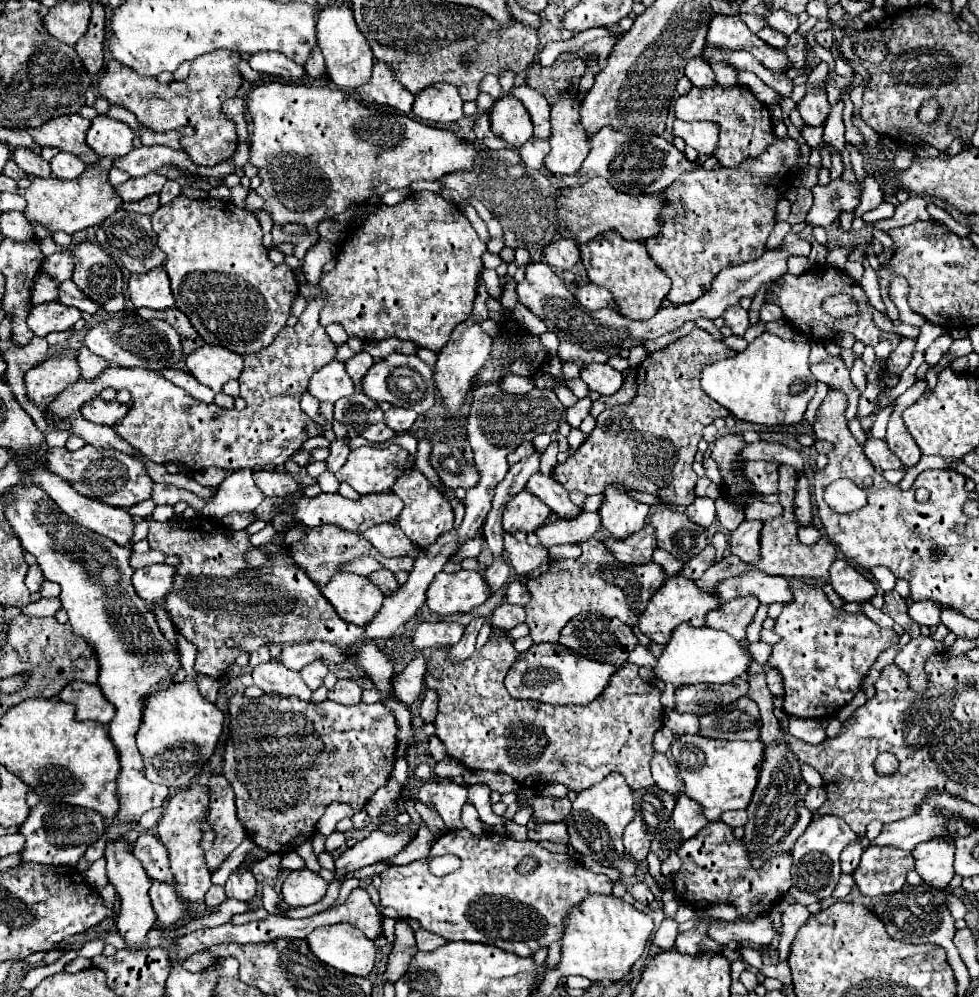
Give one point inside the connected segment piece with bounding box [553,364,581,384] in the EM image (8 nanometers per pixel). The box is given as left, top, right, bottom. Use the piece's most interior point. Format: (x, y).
(570, 371)

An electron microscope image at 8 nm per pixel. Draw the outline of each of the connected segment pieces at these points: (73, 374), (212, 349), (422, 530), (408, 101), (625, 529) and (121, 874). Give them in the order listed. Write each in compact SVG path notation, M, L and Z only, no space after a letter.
M63 352L55 358L47 358L39 366L25 372L27 398L35 406L45 408L79 376L81 370L77 366L77 352Z
M205 344L185 358L189 372L205 386L209 386L215 394L221 392L223 384L229 380L237 380L245 368L243 356L237 352L229 352L229 348Z
M419 470L405 472L401 476L401 480L397 480L397 484L393 486L393 492L405 504L405 508L401 510L401 514L397 518L397 524L411 538L411 542L417 544L419 548L425 548L425 544L433 544L439 534L453 528L453 508L451 508L451 504L445 500L445 496L441 492L435 490L435 486Z
M383 60L373 62L373 76L357 88L357 94L367 104L389 104L403 114L409 114L413 106L413 94L399 84L393 68L389 68Z
M611 488L605 492L605 500L599 508L601 524L611 532L615 538L627 538L637 534L649 516L649 506L633 500L623 490Z
M121 836L121 838L113 840L113 842L107 842L105 858L107 858L107 876L109 876L109 882L115 886L115 892L117 892L119 902L121 902L119 918L117 918L117 924L115 924L117 932L125 938L129 948L143 948L147 932L157 922L157 914L153 912L153 904L149 900L151 878L141 868L139 860L133 858L131 850L127 850L127 838L125 836Z

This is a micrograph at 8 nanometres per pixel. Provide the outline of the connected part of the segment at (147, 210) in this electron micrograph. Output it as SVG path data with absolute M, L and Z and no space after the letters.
M147 196L145 200L123 204L123 210L137 212L137 214L147 214L147 216L151 216L157 208L159 208L159 196Z

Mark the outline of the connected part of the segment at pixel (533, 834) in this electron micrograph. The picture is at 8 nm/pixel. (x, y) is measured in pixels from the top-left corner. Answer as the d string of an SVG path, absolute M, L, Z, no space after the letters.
M555 822L555 824L537 824L537 828L528 830L528 839L541 842L541 840L549 840L549 842L557 842L557 844L567 844L567 826L565 822Z

